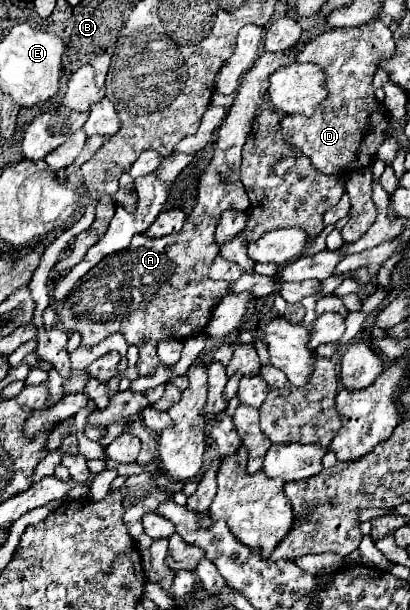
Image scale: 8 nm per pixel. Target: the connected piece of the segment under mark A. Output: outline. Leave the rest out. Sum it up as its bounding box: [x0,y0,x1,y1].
[58,40,304,376]

